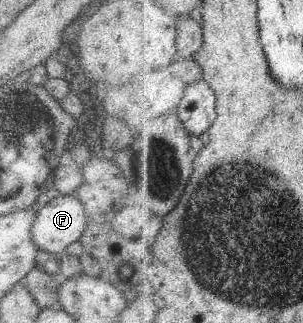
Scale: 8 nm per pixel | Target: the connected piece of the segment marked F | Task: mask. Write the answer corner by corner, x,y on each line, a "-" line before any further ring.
60,195
51,201
47,201
42,205
41,210
37,212
35,222
31,226
31,238
40,253
53,253
55,256
60,257
70,244
82,238
88,224
89,218
85,214
83,204
76,200
73,195

